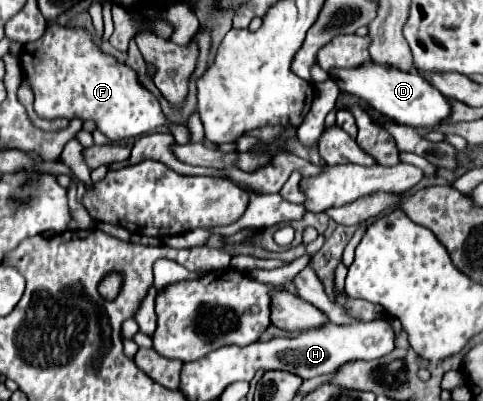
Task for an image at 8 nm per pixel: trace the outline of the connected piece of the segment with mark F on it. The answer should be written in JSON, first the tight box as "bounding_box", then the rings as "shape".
{"bounding_box":[19,23,191,145],"shape":[[[47,23],[41,39],[21,47],[19,61],[35,95],[35,113],[43,119],[63,117],[69,121],[81,119],[83,123],[93,121],[97,131],[101,131],[109,141],[141,137],[167,125],[175,143],[185,145],[191,141],[191,131],[185,125],[169,123],[157,97],[139,83],[137,73],[103,53],[91,39],[91,33],[83,27]]]}

